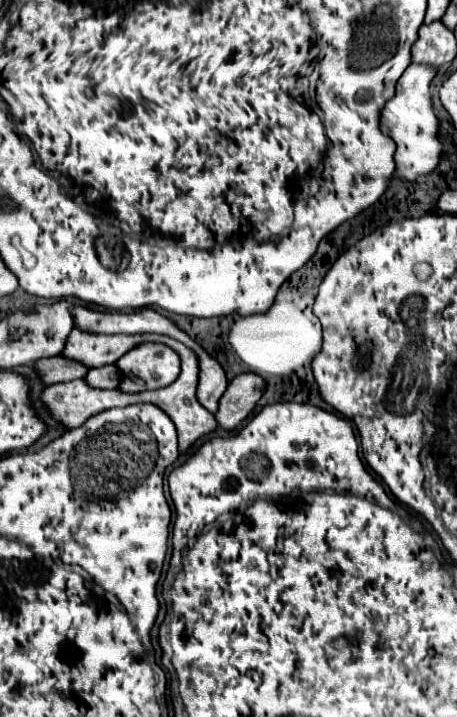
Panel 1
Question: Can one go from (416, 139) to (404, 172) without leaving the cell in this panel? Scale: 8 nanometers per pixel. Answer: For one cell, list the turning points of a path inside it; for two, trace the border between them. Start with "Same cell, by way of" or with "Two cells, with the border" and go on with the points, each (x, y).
Same cell, by way of (411, 156)

